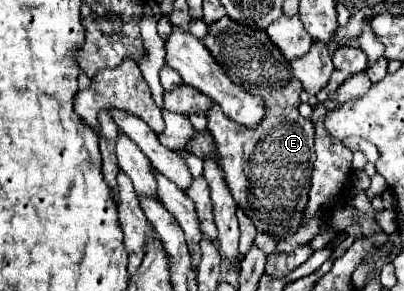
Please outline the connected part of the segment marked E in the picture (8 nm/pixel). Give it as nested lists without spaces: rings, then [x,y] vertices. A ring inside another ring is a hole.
[[[224,16],[208,24],[208,34],[202,42],[230,80],[246,92],[260,96],[266,110],[258,128],[248,128],[230,120],[218,104],[212,104],[206,112],[206,128],[218,144],[226,184],[238,206],[244,208],[258,230],[288,238],[300,228],[304,218],[314,162],[314,126],[298,112],[302,82],[292,74],[288,60],[262,28],[244,26]]]

